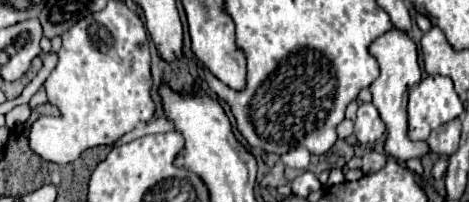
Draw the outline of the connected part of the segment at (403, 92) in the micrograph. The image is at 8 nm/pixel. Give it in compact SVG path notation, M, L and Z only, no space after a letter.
M390 29L386 35L378 37L370 45L370 53L376 57L376 61L380 65L380 77L370 85L370 93L372 93L372 105L378 109L382 121L386 125L386 145L384 145L384 151L390 157L394 157L398 163L406 163L412 157L420 159L422 155L430 153L430 147L428 147L426 141L412 141L408 137L408 113L406 113L408 91L422 77L420 67L418 67L416 45L410 41L408 33L398 31L398 29Z

